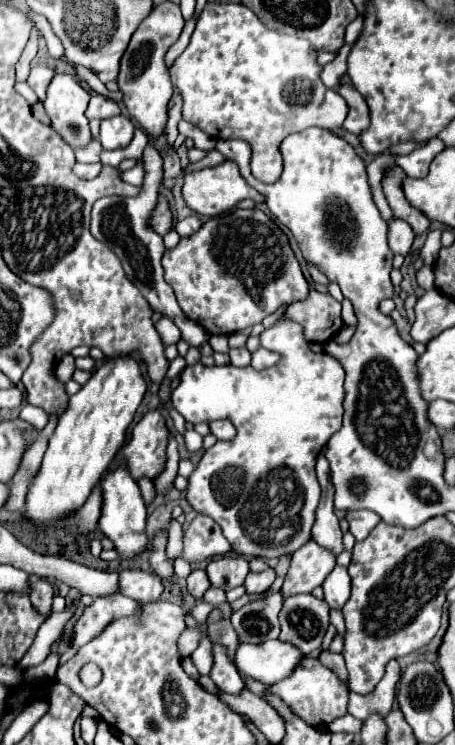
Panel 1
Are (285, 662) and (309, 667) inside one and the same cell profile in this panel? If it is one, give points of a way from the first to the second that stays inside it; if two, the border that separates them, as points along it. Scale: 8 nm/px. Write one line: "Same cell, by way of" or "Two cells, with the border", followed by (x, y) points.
Two cells, with the border (268, 686), (276, 684), (276, 682), (280, 682), (280, 680), (287, 678), (296, 669), (296, 666), (299, 666), (300, 660), (303, 658), (303, 655)

